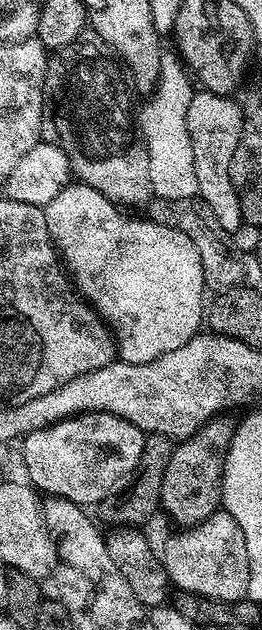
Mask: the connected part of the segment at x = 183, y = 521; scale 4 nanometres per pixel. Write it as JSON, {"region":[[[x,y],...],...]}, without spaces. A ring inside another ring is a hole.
{"region":[[[215,420],[202,426],[191,438],[183,438],[174,446],[172,456],[168,460],[168,468],[164,468],[164,484],[160,488],[162,497],[160,506],[175,522],[175,527],[185,528],[203,522],[220,506],[220,485],[222,482],[222,460],[226,457],[226,447],[230,444],[232,430],[222,420]]]}

